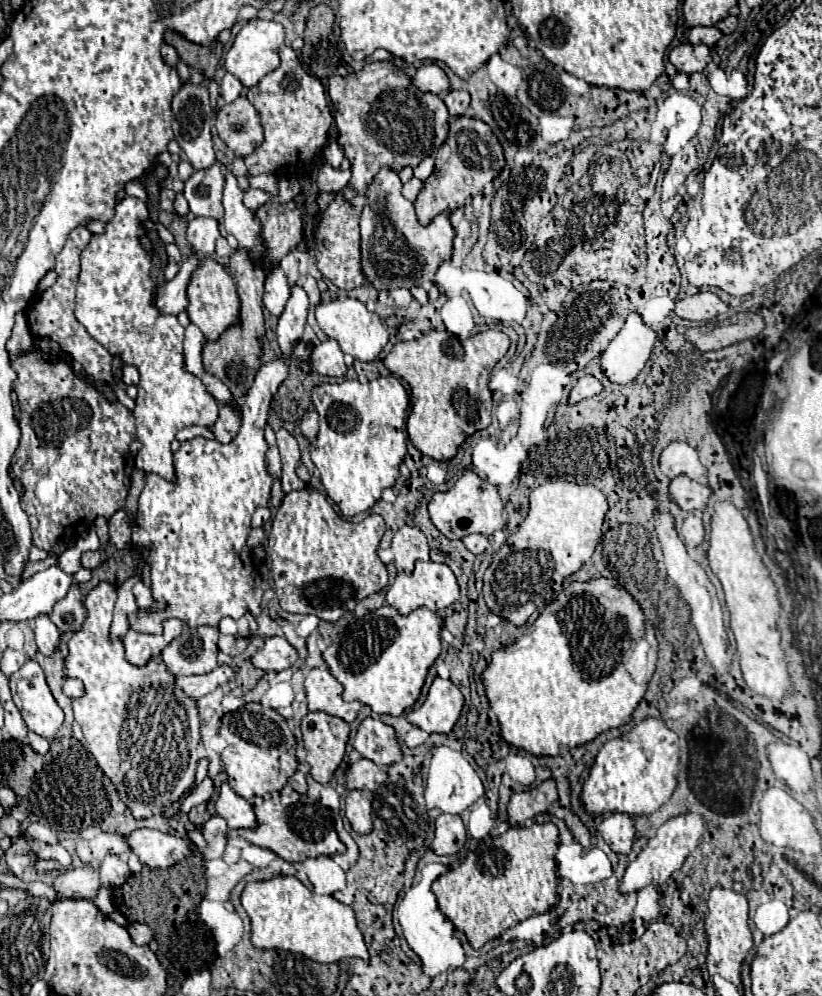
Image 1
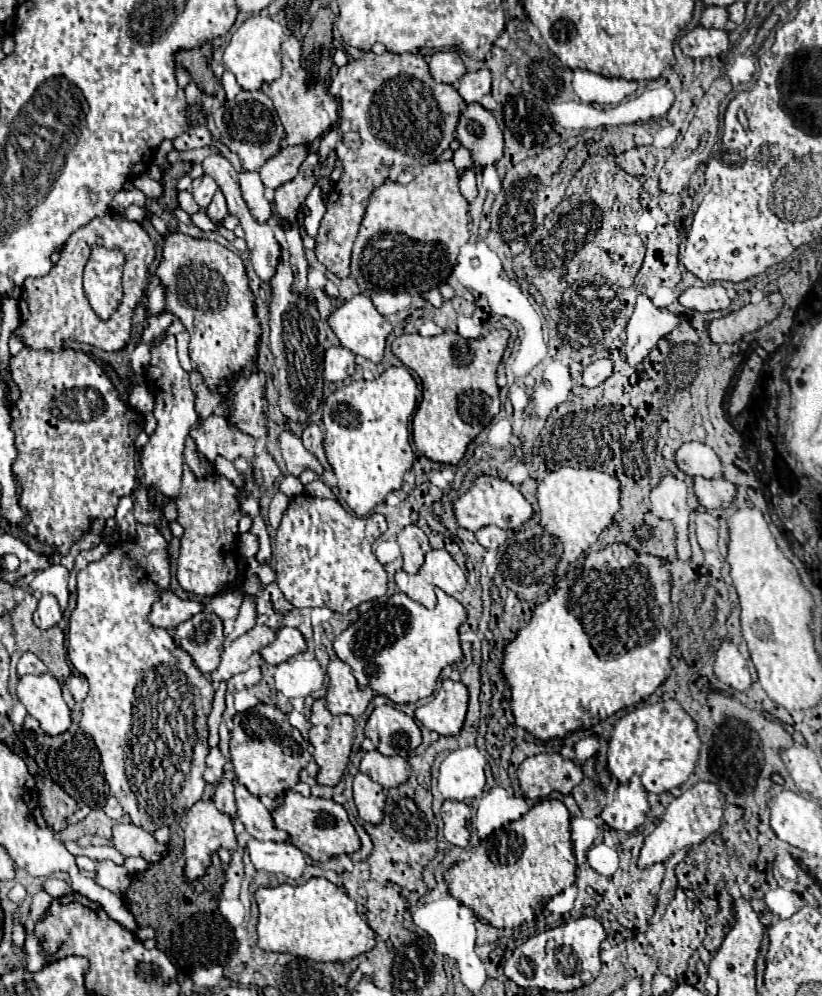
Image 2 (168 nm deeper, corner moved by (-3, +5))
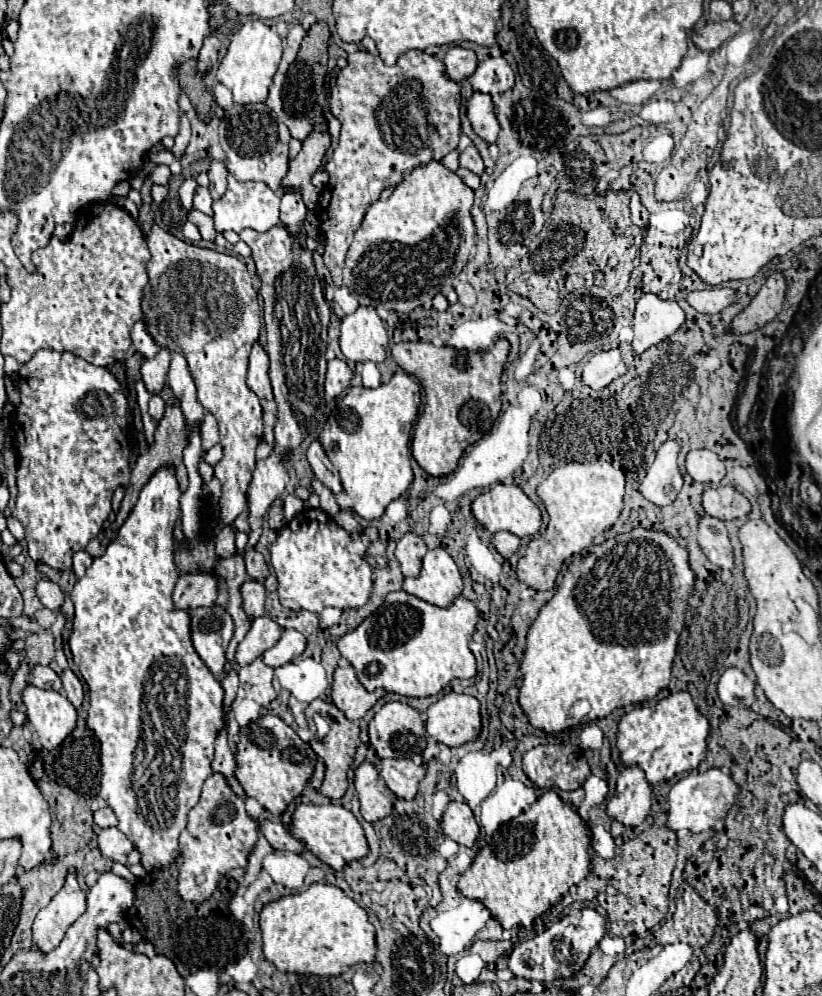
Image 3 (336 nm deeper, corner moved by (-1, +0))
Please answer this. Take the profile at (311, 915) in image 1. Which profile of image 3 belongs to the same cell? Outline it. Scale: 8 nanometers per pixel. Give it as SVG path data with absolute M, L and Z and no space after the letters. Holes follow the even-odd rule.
M312 883L306 891L268 903L260 913L264 955L280 971L336 977L352 965L374 963L376 935L366 911L340 887Z

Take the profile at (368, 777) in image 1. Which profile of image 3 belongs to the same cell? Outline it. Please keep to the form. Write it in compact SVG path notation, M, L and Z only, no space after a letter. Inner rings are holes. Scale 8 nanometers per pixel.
M382 759L380 775L386 785L396 793L396 797L412 799L416 797L418 783L424 777L424 763L416 765L410 759Z

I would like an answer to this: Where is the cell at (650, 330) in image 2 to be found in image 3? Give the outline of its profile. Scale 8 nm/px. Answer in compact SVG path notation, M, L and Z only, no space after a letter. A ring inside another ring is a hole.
M654 293L642 295L636 303L634 315L634 351L644 353L648 347L664 341L676 333L684 321L686 315L676 301L660 299Z

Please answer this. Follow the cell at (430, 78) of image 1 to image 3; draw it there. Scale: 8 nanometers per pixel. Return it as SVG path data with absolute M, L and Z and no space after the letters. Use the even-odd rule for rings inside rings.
M458 45L450 47L446 57L444 57L446 73L452 81L462 81L464 77L470 77L476 71L478 59L472 49L462 49Z

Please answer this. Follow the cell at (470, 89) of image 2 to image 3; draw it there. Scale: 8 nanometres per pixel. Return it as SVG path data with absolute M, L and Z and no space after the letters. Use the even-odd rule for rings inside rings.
M490 57L478 63L474 75L470 77L472 89L480 93L504 93L514 85L514 71L504 57Z

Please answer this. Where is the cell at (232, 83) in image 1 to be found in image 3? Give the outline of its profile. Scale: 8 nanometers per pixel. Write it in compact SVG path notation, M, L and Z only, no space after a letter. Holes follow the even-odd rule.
M218 83L218 85L212 89L212 93L214 93L214 101L216 101L222 109L230 109L230 107L232 107L232 93L230 93L228 87L224 87L222 83Z

